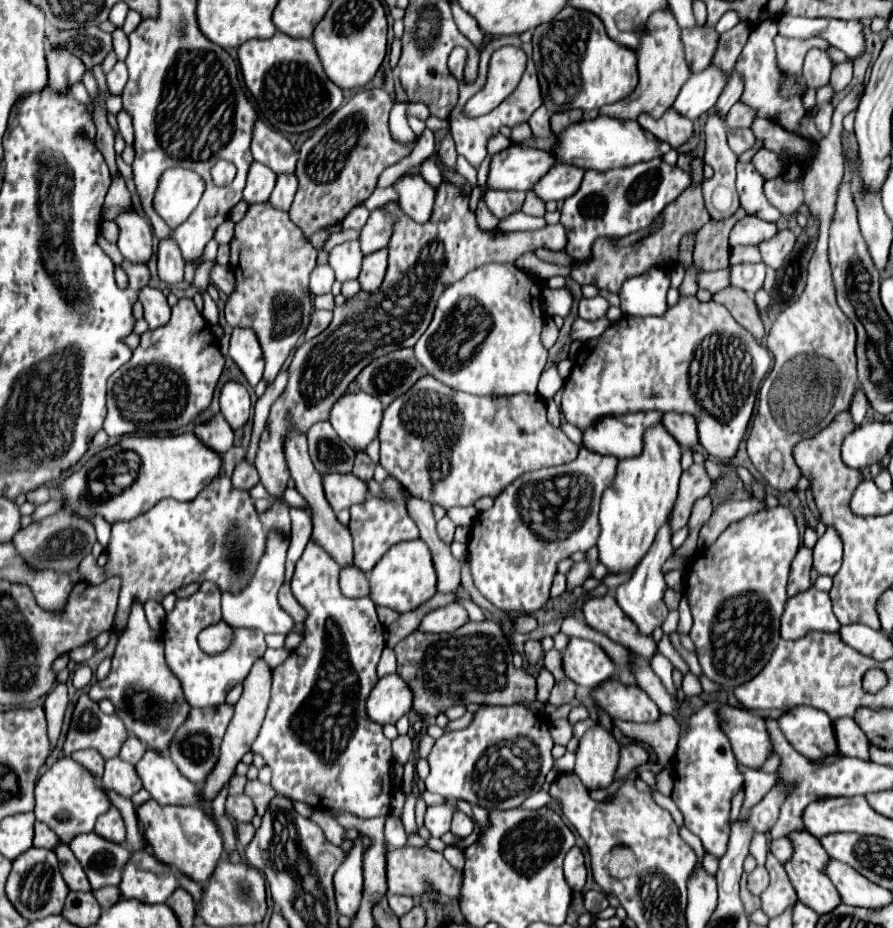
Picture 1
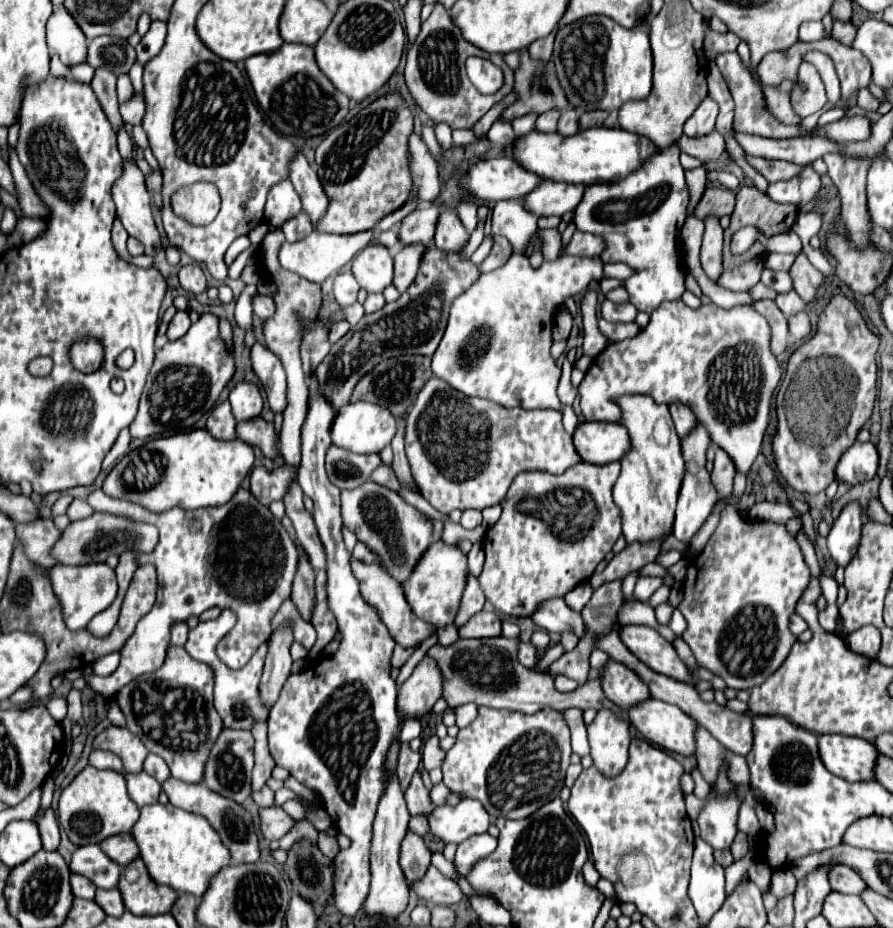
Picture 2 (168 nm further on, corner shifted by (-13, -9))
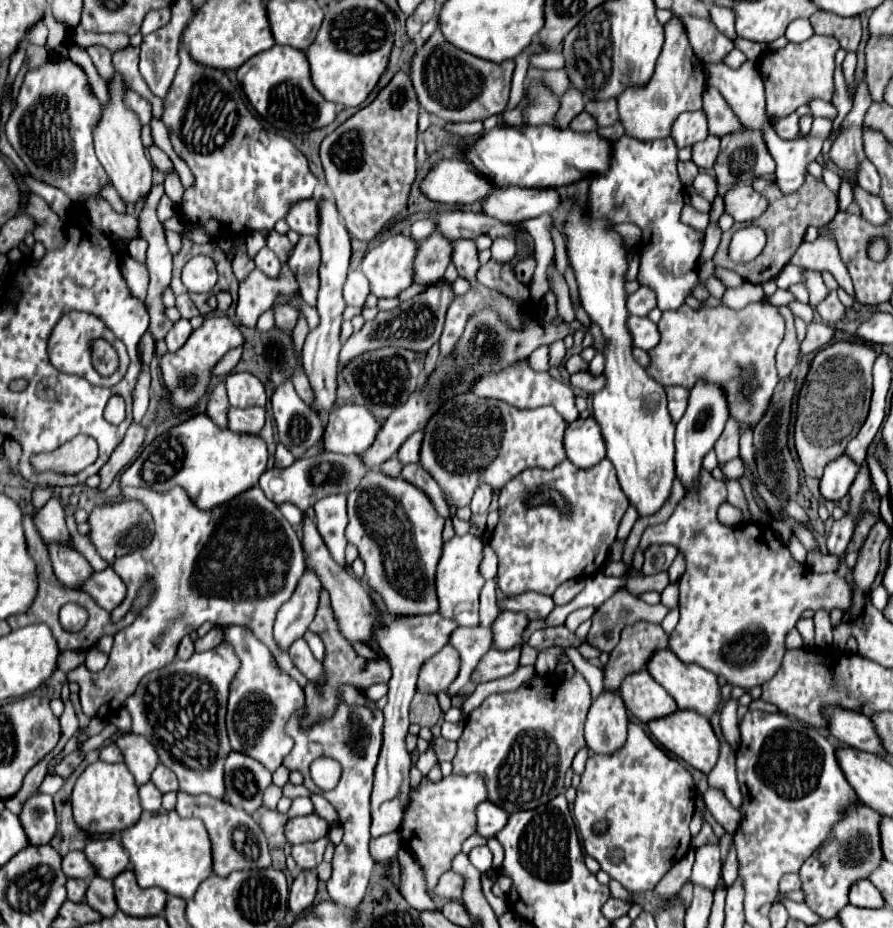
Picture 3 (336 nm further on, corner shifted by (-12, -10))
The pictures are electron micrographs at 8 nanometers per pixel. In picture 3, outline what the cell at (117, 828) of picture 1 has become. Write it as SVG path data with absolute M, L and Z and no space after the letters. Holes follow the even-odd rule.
M114 836L106 840L90 840L84 852L88 860L92 860L92 864L98 866L98 872L102 874L102 878L108 878L108 880L116 878L130 864L128 852L122 848L120 840Z

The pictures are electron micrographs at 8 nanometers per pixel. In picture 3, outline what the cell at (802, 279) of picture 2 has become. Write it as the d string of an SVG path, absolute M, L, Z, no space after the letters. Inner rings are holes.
M830 290L830 294L816 306L816 312L822 318L822 322L836 324L842 318L842 314L844 314L844 304L838 300L836 292Z

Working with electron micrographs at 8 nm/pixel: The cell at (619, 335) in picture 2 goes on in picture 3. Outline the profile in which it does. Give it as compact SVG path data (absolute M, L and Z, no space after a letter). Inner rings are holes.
M630 316L626 322L626 328L634 340L634 346L642 348L642 350L650 350L658 344L660 334L654 322L650 322L648 318L640 318L640 316Z

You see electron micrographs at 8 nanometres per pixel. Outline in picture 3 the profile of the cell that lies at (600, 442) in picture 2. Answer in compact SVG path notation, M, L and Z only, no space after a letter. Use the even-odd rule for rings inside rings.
M578 418L568 424L564 434L564 448L568 460L578 468L594 468L606 458L606 444L596 420Z

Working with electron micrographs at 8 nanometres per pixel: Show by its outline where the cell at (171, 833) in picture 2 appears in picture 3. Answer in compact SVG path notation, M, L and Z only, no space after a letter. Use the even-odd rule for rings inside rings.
M142 812L142 818L122 832L122 846L126 848L138 884L158 886L170 896L190 900L202 880L212 874L212 844L202 820L180 818L172 812Z

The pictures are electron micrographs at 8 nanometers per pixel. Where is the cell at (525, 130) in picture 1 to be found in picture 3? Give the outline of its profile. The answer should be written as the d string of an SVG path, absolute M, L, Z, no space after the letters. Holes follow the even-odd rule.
M568 88L562 96L560 96L560 108L554 116L554 122L558 128L568 128L570 120L580 114L584 110L584 98L580 96L580 92L576 92L576 88Z

